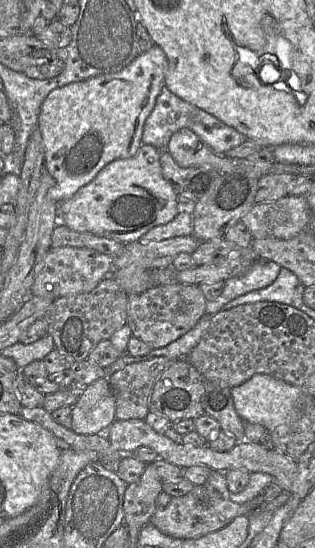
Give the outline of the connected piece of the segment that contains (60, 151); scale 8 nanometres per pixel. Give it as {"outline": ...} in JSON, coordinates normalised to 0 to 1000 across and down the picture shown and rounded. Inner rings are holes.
{"outline":[[[489,82],[384,130],[314,137],[165,164],[121,212],[143,277],[143,308],[171,325],[159,359],[181,370],[225,361],[343,297],[425,286],[451,261],[467,214],[521,155],[530,104]]]}

